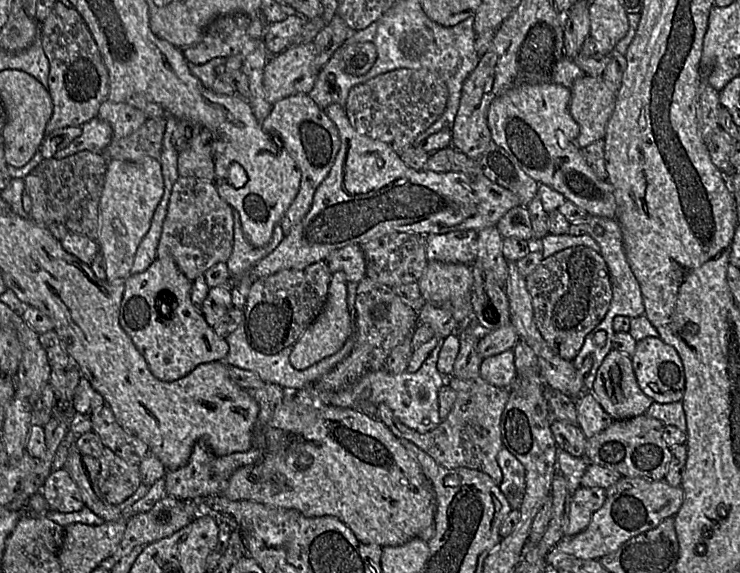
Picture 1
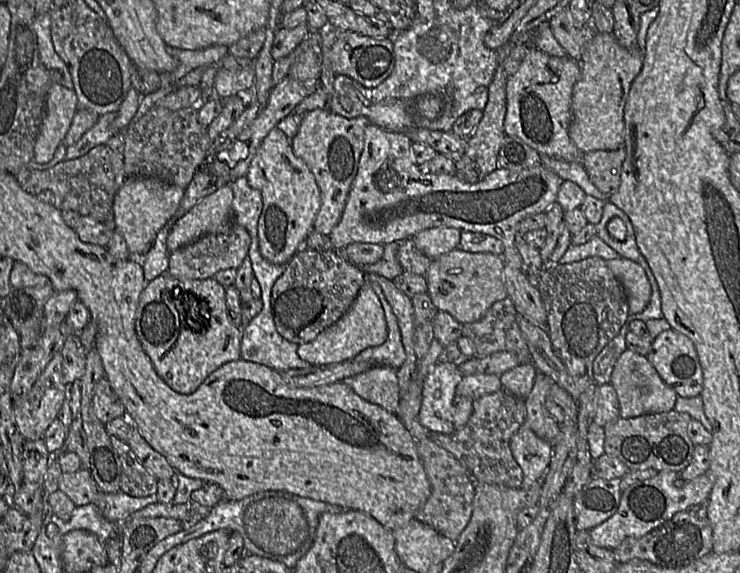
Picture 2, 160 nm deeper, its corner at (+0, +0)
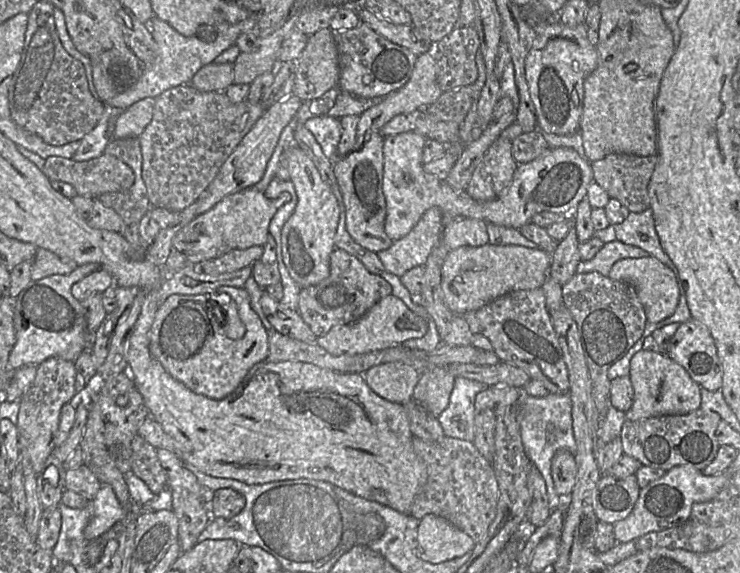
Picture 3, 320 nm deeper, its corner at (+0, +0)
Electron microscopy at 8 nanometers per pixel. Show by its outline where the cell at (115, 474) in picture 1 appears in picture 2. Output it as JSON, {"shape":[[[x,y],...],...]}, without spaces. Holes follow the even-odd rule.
{"shape":[[[111,436],[110,441],[121,461],[119,491],[132,497],[155,495],[158,479],[140,463],[125,441],[115,436]]]}

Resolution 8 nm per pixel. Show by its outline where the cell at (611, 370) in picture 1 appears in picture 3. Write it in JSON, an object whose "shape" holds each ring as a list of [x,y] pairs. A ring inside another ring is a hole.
{"shape":[[[647,350],[638,351],[630,361],[629,378],[633,386],[633,403],[626,412],[626,418],[630,421],[638,421],[663,415],[685,415],[701,406],[701,387],[694,382],[687,371],[673,361],[666,353],[658,353]]]}

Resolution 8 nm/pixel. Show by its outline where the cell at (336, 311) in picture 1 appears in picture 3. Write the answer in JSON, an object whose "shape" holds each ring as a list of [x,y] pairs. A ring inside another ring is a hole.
{"shape":[[[390,294],[378,301],[358,320],[333,327],[325,335],[318,337],[316,343],[335,356],[355,355],[421,338],[428,329],[427,319],[413,312],[402,299]]]}

